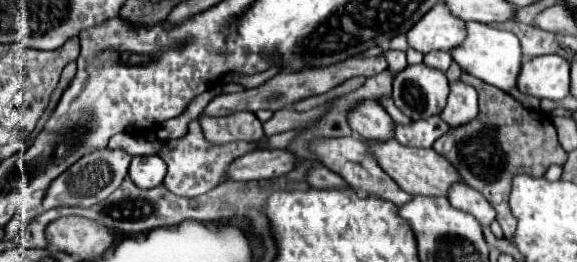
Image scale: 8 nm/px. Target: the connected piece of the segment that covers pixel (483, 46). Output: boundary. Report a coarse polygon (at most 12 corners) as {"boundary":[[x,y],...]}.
{"boundary":[[467,23],[465,45],[451,51],[469,75],[505,93],[523,59],[517,35]]}

